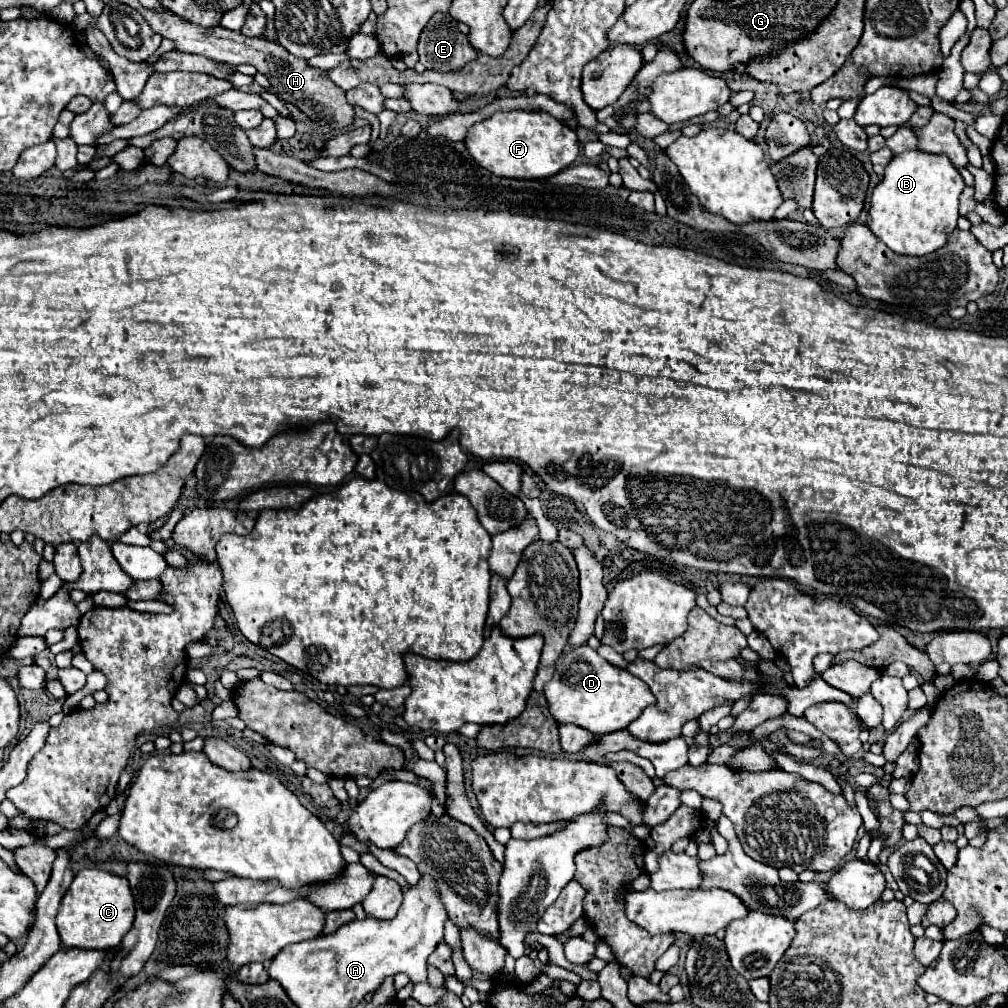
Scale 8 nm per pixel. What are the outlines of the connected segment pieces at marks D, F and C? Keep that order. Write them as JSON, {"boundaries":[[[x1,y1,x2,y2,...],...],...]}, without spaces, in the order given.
{"boundaries":[[[588,644,570,648,562,656,562,660,556,664,552,680,544,686,544,696,558,726,576,724,596,736,624,730,624,726,638,718,646,706,654,704,654,694,650,694,648,686,640,678,628,670,608,664]],[[496,112,484,122,474,124,464,138,470,156,494,176,516,180,538,180,568,168,578,156,576,134,560,120,544,112]],[[102,868,80,870,70,888,66,890,60,912,56,916,56,926,66,948,86,948,86,950,108,950,116,948,124,934,134,922,134,896,126,878,110,874]]]}

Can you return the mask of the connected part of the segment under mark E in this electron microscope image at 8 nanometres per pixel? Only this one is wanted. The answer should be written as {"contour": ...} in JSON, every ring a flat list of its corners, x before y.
{"contour":[[446,12,430,18,418,40,420,62,428,70,458,72,462,66,478,58,478,52,468,44,468,38,456,28,458,22]]}

